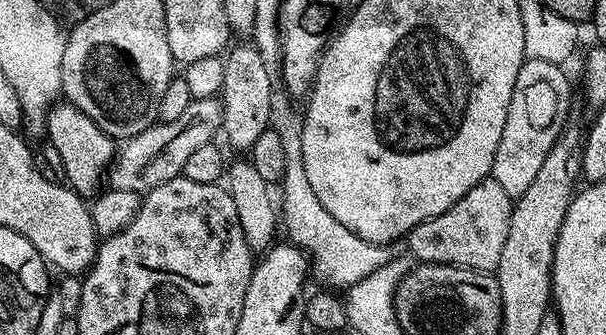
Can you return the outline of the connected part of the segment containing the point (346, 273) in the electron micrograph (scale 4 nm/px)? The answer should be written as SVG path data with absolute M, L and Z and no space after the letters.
M275 91L270 110L270 127L276 129L284 142L284 174L280 181L280 224L286 227L285 239L298 248L306 256L308 272L319 280L326 290L348 290L360 278L366 278L384 262L392 262L392 258L403 255L407 251L405 239L393 240L391 244L373 244L348 230L348 226L340 226L324 206L320 206L320 198L312 191L308 182L308 174L304 171L304 150L300 135L300 124L294 118L291 97L285 91Z

